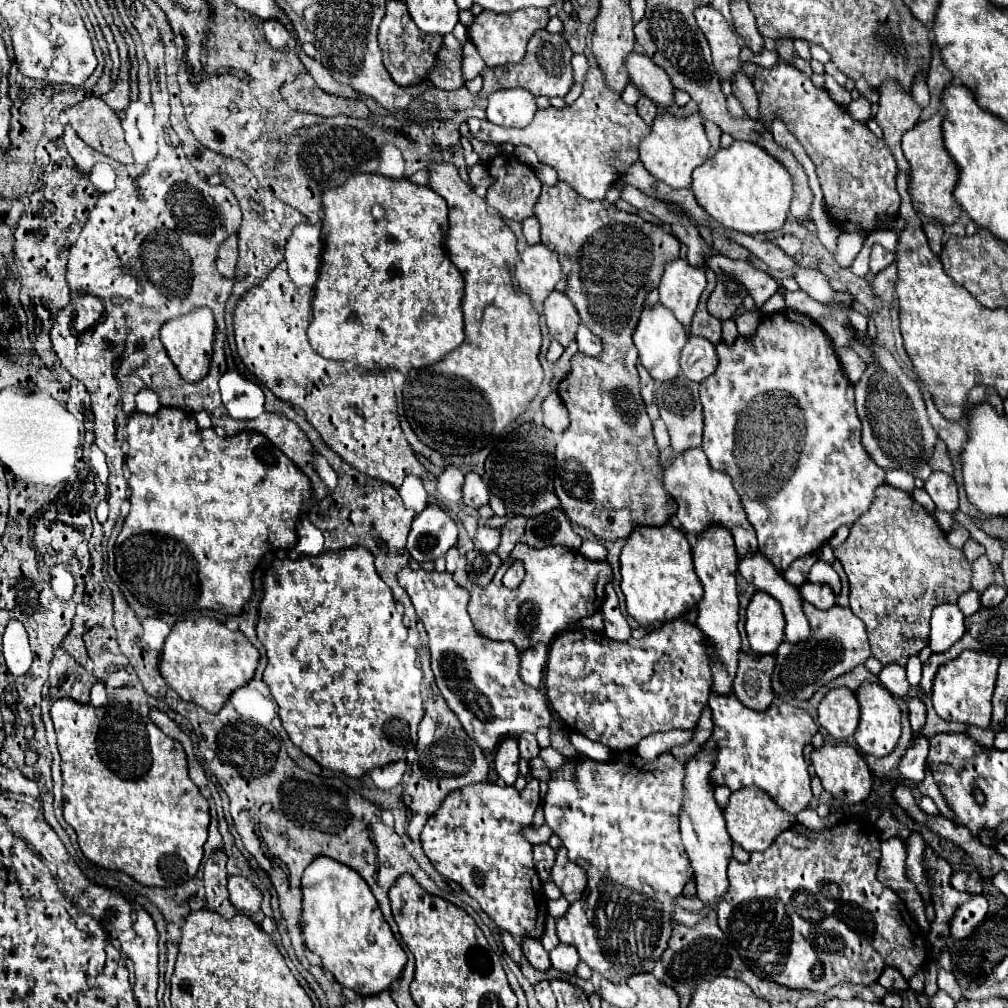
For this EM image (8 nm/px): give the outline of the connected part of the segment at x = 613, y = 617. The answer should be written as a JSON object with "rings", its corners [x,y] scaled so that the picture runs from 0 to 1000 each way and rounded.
{"rings":[[[607,577],[600,580],[598,606],[600,606],[600,630],[608,636],[622,636],[626,632],[626,622],[618,612],[618,608],[614,606],[614,594],[608,586]]]}

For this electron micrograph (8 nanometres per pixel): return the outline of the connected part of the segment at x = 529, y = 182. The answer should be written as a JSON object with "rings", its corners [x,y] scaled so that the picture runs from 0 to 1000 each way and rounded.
{"rings":[[[495,152],[485,164],[485,174],[489,176],[489,184],[483,188],[483,195],[481,195],[485,205],[489,205],[497,215],[515,221],[529,213],[529,201],[533,199],[533,193],[537,189],[537,180],[533,178],[531,170],[525,164],[513,160],[509,154]]]}

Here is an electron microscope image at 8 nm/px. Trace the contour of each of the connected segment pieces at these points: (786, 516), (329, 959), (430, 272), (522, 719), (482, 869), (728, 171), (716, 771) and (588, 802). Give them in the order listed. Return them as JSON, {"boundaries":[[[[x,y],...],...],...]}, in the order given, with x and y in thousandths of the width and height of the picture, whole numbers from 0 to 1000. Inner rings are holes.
{"boundaries":[[[[785,307],[771,309],[771,311],[755,316],[753,324],[745,336],[739,336],[737,332],[733,332],[725,342],[719,338],[713,338],[709,342],[709,348],[713,354],[711,366],[707,368],[707,372],[703,372],[695,380],[695,388],[693,388],[695,402],[697,402],[697,447],[703,453],[703,459],[707,465],[719,467],[727,475],[727,483],[735,491],[741,515],[747,521],[747,525],[751,527],[753,547],[771,563],[771,566],[777,568],[791,553],[809,549],[814,541],[818,541],[828,531],[828,527],[832,523],[836,523],[836,521],[844,523],[856,509],[860,509],[860,505],[864,503],[864,499],[868,495],[868,485],[878,479],[878,467],[874,467],[874,463],[870,463],[862,455],[862,451],[854,439],[854,418],[850,414],[848,400],[846,400],[846,382],[836,372],[834,358],[826,346],[824,336],[811,320],[807,320],[805,314],[785,309]]],[[[314,848],[301,866],[299,884],[299,920],[303,938],[309,945],[318,949],[320,959],[332,973],[358,989],[386,981],[400,963],[404,945],[390,930],[386,916],[382,916],[376,896],[366,878],[362,878],[362,872],[344,858],[330,854],[324,848]]],[[[358,172],[352,174],[350,178],[342,180],[334,188],[324,188],[320,191],[320,201],[322,201],[322,217],[320,217],[320,263],[316,269],[316,279],[313,281],[312,294],[309,305],[311,305],[311,316],[309,316],[305,334],[309,344],[322,356],[330,358],[346,358],[354,364],[360,364],[364,368],[382,368],[382,366],[394,366],[400,372],[408,366],[416,366],[422,362],[430,362],[438,358],[441,352],[445,352],[449,346],[453,346],[459,340],[459,311],[457,311],[457,297],[461,289],[459,275],[455,267],[447,261],[443,249],[441,249],[441,239],[443,239],[443,229],[445,229],[445,219],[443,219],[443,201],[438,193],[428,189],[428,186],[412,184],[406,178],[386,178],[376,172]],[[378,201],[382,205],[382,217],[374,219],[368,215],[368,203]]],[[[404,563],[402,566],[396,566],[396,578],[408,592],[408,598],[426,630],[428,664],[432,668],[434,682],[438,686],[438,689],[441,691],[445,703],[455,711],[465,733],[469,733],[477,743],[489,745],[493,741],[495,733],[499,733],[499,731],[509,729],[513,733],[513,729],[521,727],[521,725],[531,727],[535,721],[543,721],[547,717],[547,703],[545,703],[545,695],[543,695],[541,688],[537,684],[529,684],[529,682],[521,680],[519,674],[515,672],[515,658],[517,658],[515,646],[509,642],[509,638],[483,634],[471,624],[471,620],[463,608],[465,588],[449,576],[447,568],[443,568],[443,566],[434,568],[434,566],[422,566],[422,564],[408,566]]],[[[527,773],[519,785],[511,783],[509,779],[477,775],[445,787],[439,793],[436,805],[424,813],[418,824],[420,844],[426,850],[428,858],[436,864],[436,868],[453,874],[475,896],[475,900],[493,916],[493,920],[505,924],[513,934],[519,934],[521,930],[537,932],[543,912],[543,892],[539,888],[535,868],[529,860],[529,840],[517,828],[517,820],[527,818],[533,797],[535,797],[533,773]]],[[[727,140],[725,146],[713,148],[707,156],[703,156],[697,164],[693,164],[688,170],[688,191],[691,201],[717,225],[747,233],[747,231],[771,229],[777,225],[787,197],[787,182],[779,166],[775,166],[775,162],[771,162],[771,158],[767,158],[759,148],[743,140]]],[[[705,688],[703,699],[707,705],[707,727],[693,743],[693,747],[711,749],[703,767],[703,777],[707,781],[719,779],[725,785],[749,779],[757,783],[773,803],[785,809],[799,803],[805,797],[805,769],[801,765],[797,743],[813,725],[805,709],[773,691],[767,693],[759,705],[747,705],[735,699],[729,688]]],[[[624,745],[614,747],[604,757],[594,757],[580,749],[564,751],[561,757],[566,757],[566,763],[553,763],[545,773],[539,799],[541,816],[559,834],[563,851],[580,862],[584,874],[580,888],[553,912],[551,922],[557,936],[572,939],[576,953],[600,971],[614,975],[632,963],[648,963],[666,930],[664,900],[676,888],[678,880],[689,872],[674,824],[676,793],[680,791],[680,757],[660,747],[648,755],[646,763],[644,755],[638,757]]]]}

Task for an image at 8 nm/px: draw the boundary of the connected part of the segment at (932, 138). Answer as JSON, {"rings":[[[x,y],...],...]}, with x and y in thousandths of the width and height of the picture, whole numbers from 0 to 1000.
{"rings":[[[930,112],[920,120],[910,122],[896,134],[896,152],[902,160],[902,191],[906,197],[906,205],[910,211],[916,211],[922,217],[930,217],[936,221],[947,221],[953,213],[953,203],[945,197],[945,186],[949,182],[949,166],[943,162],[934,134],[936,114]]]}

